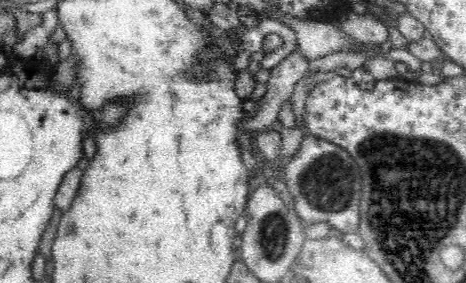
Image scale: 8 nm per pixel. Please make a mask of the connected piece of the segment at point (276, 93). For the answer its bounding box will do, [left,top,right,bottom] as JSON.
[238,47,308,131]

